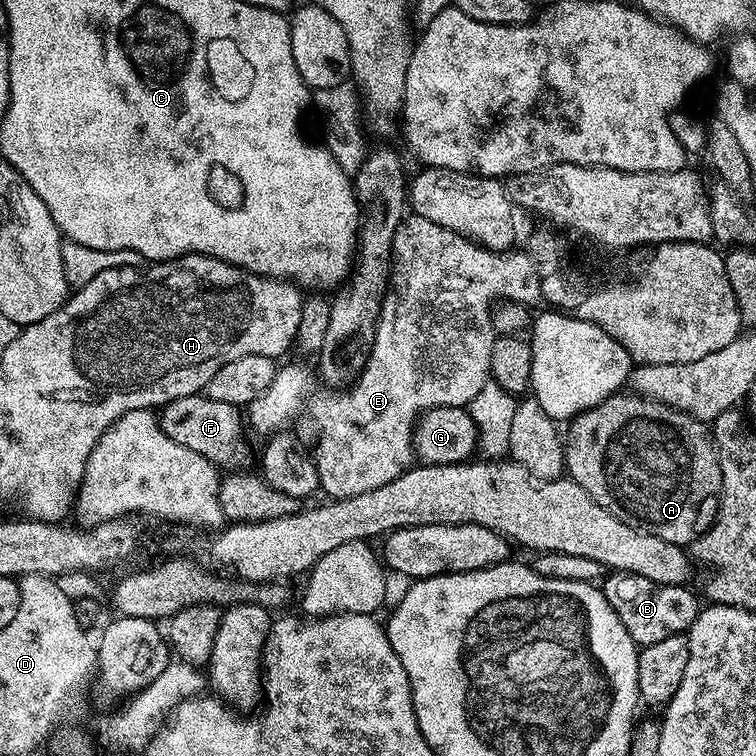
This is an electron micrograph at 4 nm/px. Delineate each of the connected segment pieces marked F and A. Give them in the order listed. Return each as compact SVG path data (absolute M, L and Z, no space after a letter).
M203 394L174 398L174 402L159 409L158 419L160 429L164 431L166 438L174 438L174 442L202 454L210 463L216 465L217 469L244 470L249 467L242 412L237 405L230 402L214 402L214 398Z
M621 390L598 406L573 416L566 428L568 433L563 433L562 443L567 479L582 486L582 490L586 490L602 510L610 510L614 518L681 546L691 545L712 525L720 504L722 470L705 421L694 418L690 412L638 396L631 390Z

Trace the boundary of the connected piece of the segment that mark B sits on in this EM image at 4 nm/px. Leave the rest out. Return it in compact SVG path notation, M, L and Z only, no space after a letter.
M609 571L602 580L602 591L606 602L622 618L622 626L630 634L637 646L653 644L667 636L678 636L687 633L692 623L702 611L702 600L691 592L691 587L683 584L659 584L650 582L650 578L642 578L629 572Z

